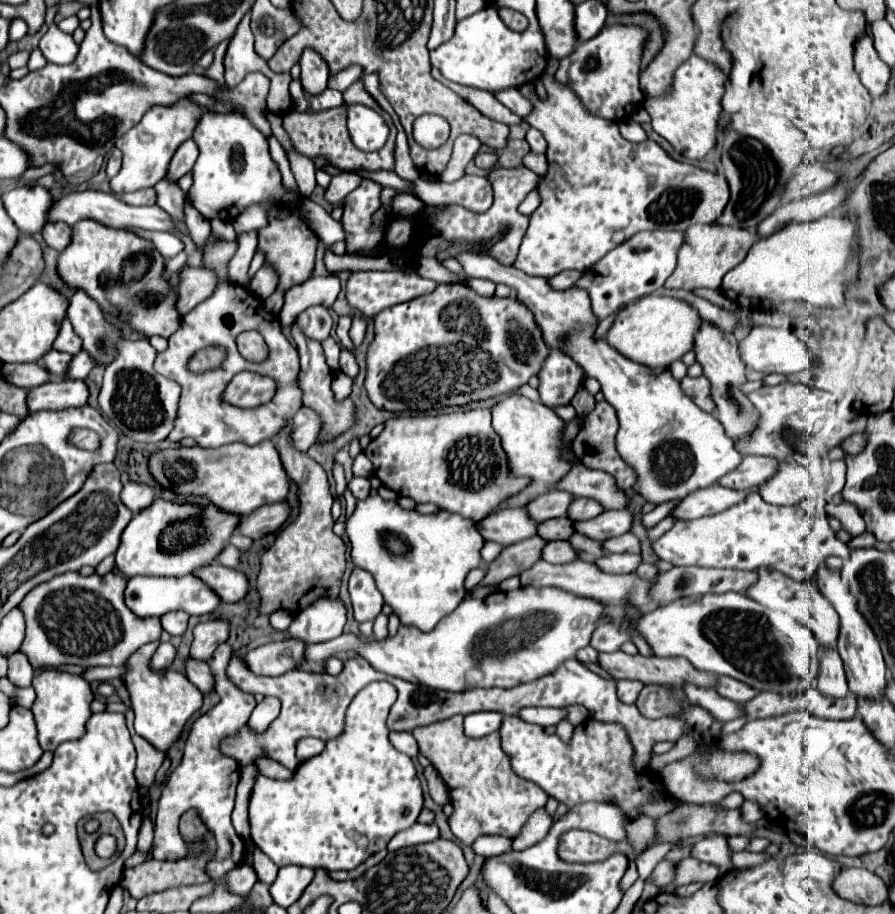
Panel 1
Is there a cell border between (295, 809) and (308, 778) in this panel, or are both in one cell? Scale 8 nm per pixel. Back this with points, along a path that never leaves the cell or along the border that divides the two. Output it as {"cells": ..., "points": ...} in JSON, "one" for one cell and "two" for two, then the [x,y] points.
{"cells":"one","points":[[306,798],[301,788]]}

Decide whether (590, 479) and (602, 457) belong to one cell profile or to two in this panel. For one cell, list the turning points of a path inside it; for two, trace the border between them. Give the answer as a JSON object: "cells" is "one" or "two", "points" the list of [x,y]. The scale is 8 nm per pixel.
{"cells":"two","points":[[575,458],[582,461],[582,464],[588,468],[598,469],[612,475],[617,489],[628,494]]}

